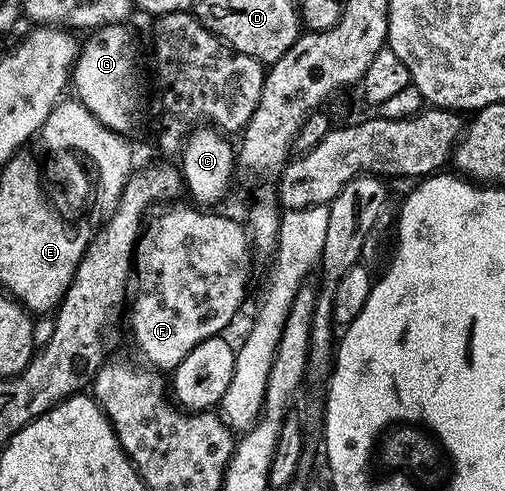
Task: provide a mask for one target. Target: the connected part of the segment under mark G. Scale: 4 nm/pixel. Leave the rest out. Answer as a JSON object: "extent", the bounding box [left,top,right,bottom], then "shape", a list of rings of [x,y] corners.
{"extent":[72,23,142,133],"shape":[[[125,23],[106,24],[89,33],[90,41],[81,45],[78,60],[72,73],[72,88],[78,91],[77,99],[103,124],[114,132],[128,133],[134,124],[134,115],[142,104],[142,84],[138,81],[138,56],[134,53],[134,36]]]}

